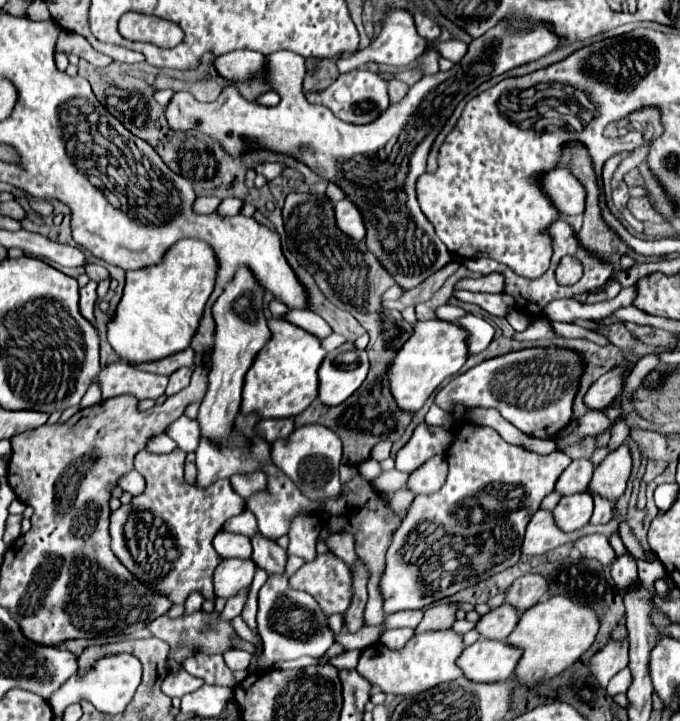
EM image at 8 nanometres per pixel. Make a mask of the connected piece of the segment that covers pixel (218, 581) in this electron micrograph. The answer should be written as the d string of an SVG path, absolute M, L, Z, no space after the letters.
M241 558L223 560L213 574L215 596L225 600L237 596L243 588L251 584L255 570L257 566L251 560L241 560Z

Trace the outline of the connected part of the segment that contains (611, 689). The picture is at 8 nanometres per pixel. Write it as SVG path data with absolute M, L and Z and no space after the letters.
M626 667L611 682L609 682L609 686L607 686L607 692L609 692L609 696L615 696L615 694L626 693L629 686L632 683L632 674L629 672L629 668Z

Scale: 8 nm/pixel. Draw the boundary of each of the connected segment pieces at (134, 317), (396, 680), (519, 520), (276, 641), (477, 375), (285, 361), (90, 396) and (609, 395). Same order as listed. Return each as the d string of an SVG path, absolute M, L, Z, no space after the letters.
M179 240L165 254L163 264L145 266L141 270L129 270L123 298L115 310L115 316L107 322L107 338L115 354L129 364L145 364L189 348L193 334L197 332L197 326L201 322L205 302L213 292L215 270L217 270L215 252L201 240Z
M453 630L415 634L401 650L389 650L381 642L375 642L361 652L357 672L385 694L421 694L421 690L429 690L431 686L439 686L441 682L453 682L463 674L455 664L463 648L465 646L461 644L461 636Z
M461 422L455 424L453 430L455 440L445 454L449 462L447 482L435 494L417 496L401 520L401 526L393 532L379 582L385 616L399 610L427 608L437 600L449 598L459 590L475 586L477 582L515 566L521 556L521 542L531 516L539 510L541 500L553 492L553 484L561 472L571 464L571 458L565 452L537 454L505 442L499 432L489 426Z
M289 558L285 574L267 578L263 588L259 590L259 612L257 612L257 628L263 638L265 650L261 658L257 658L257 668L273 668L279 660L293 660L301 656L323 656L333 640L333 632L327 628L327 618L323 616L317 602L307 592L295 592L289 588L289 576L305 564L303 558Z
M527 348L519 352L509 352L505 356L497 356L491 360L485 360L483 364L455 376L437 396L435 404L441 406L447 412L453 412L453 404L465 404L467 408L497 408L501 416L517 426L523 434L533 438L555 438L555 434L565 428L571 420L571 406L575 392L579 388L579 378L583 374L581 358L573 350L563 348Z
M281 318L269 320L271 338L255 356L245 376L241 414L257 414L265 418L295 418L317 398L317 368L325 358L325 350L317 336L289 324Z
M97 381L93 382L81 400L81 409L91 407L102 401L101 390Z
M615 368L607 374L603 374L597 382L591 384L591 388L587 390L583 402L591 408L591 410L605 410L609 406L609 402L613 398L619 396L621 388L623 388L623 380L621 380L621 368Z

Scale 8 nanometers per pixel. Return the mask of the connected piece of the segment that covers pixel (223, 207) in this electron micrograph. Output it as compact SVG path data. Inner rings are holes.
M225 198L215 212L221 214L221 216L235 216L235 214L241 212L241 206L243 206L241 200L237 200L237 198Z

